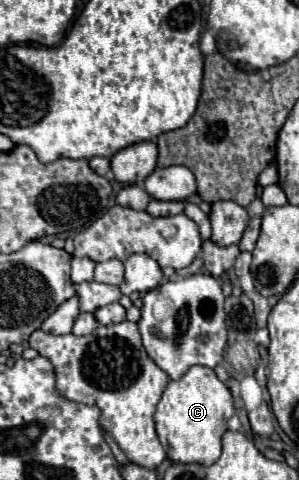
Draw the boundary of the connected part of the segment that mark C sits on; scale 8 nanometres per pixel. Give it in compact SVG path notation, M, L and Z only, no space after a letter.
M193 365L181 379L169 381L155 411L157 435L167 457L173 463L215 463L221 455L221 437L227 431L227 421L233 411L231 391L209 367Z

